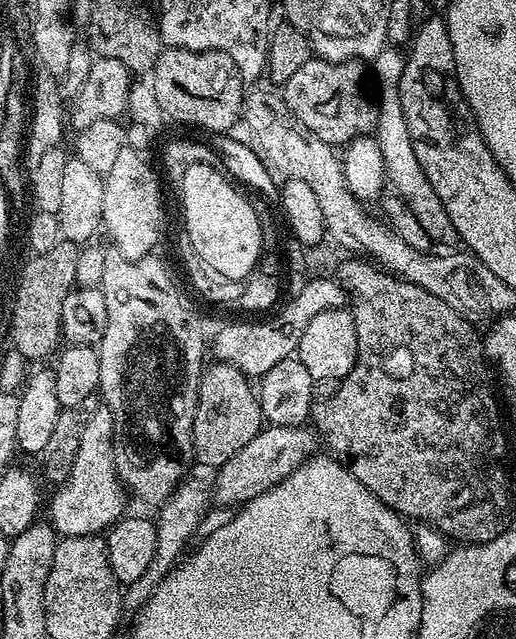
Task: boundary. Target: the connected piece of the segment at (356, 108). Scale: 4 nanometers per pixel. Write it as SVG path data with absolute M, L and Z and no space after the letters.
M310 57L282 86L280 96L283 105L308 135L333 147L345 146L353 138L363 136L373 126L377 115L377 110L373 106L371 108L366 105L362 93L362 77L364 75L362 69L364 69L363 64L357 60L334 62Z

